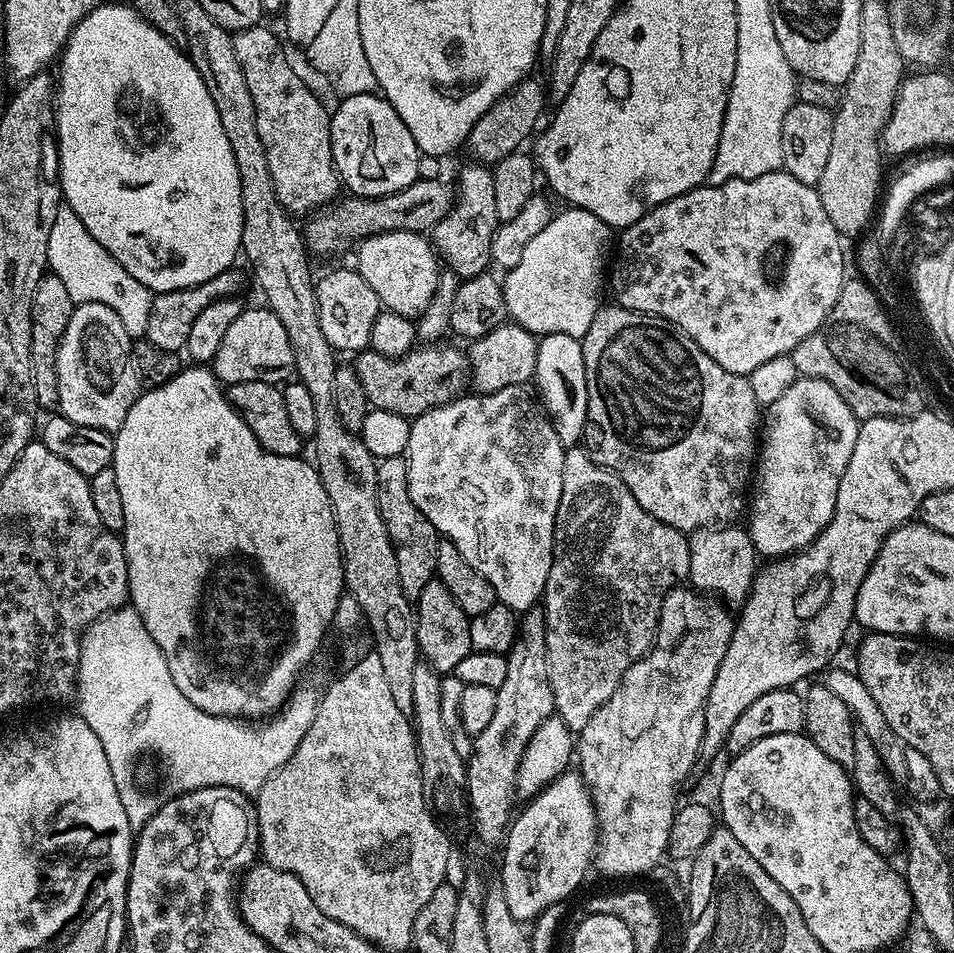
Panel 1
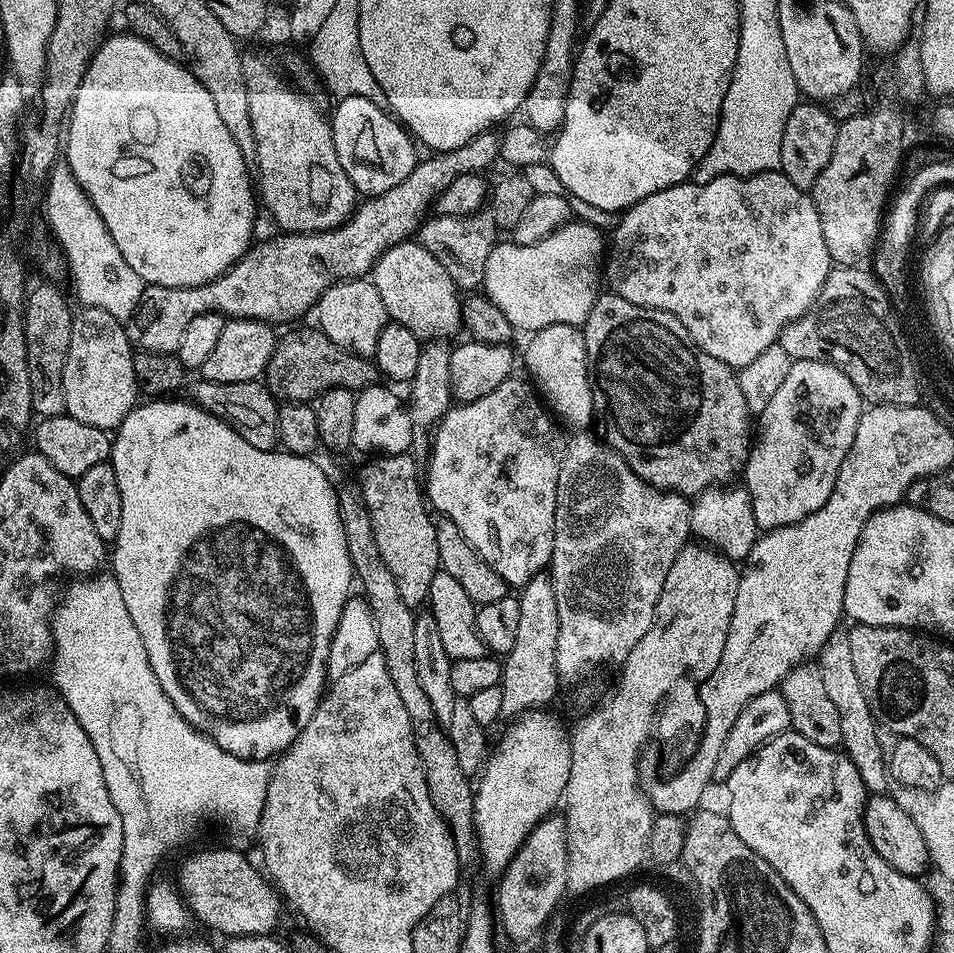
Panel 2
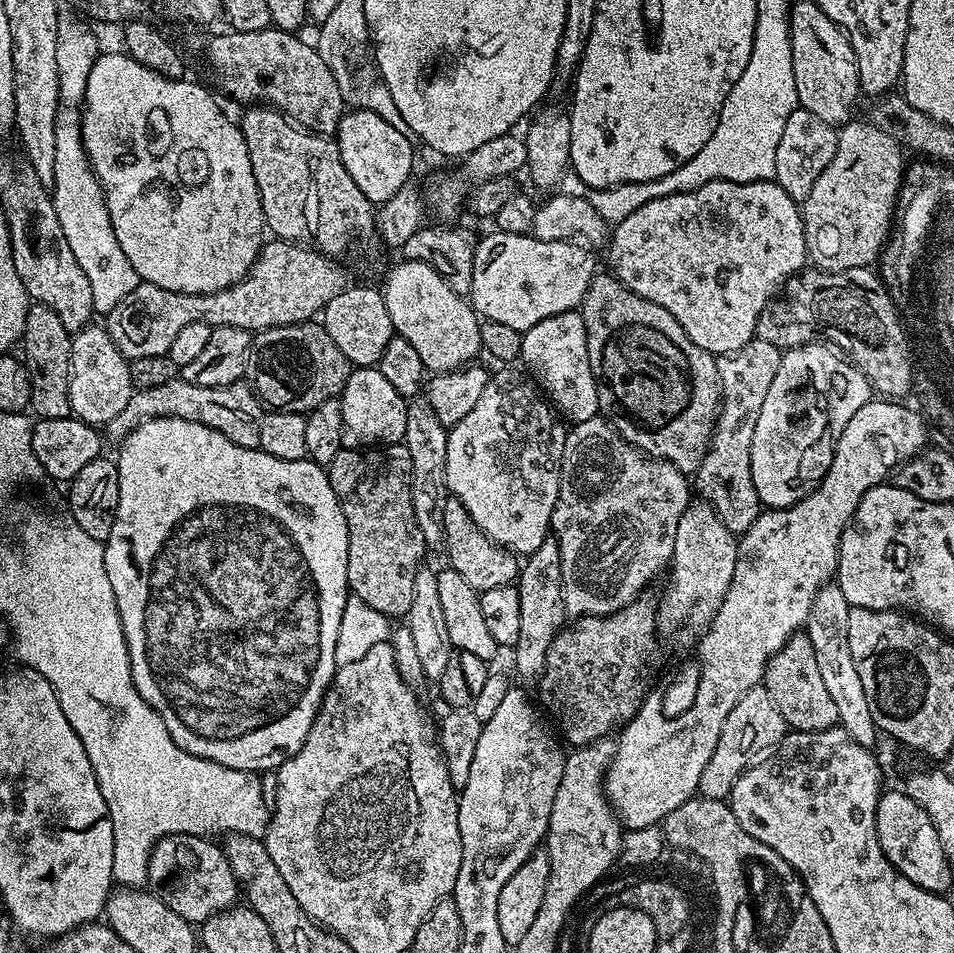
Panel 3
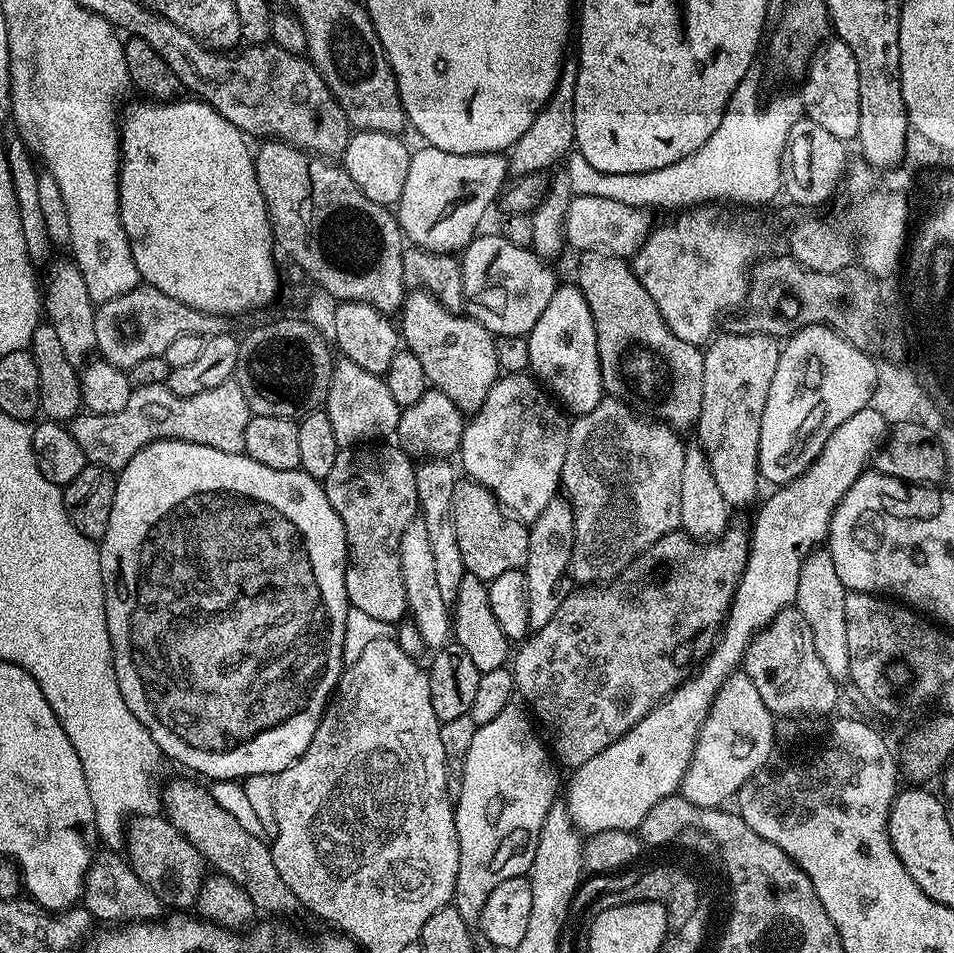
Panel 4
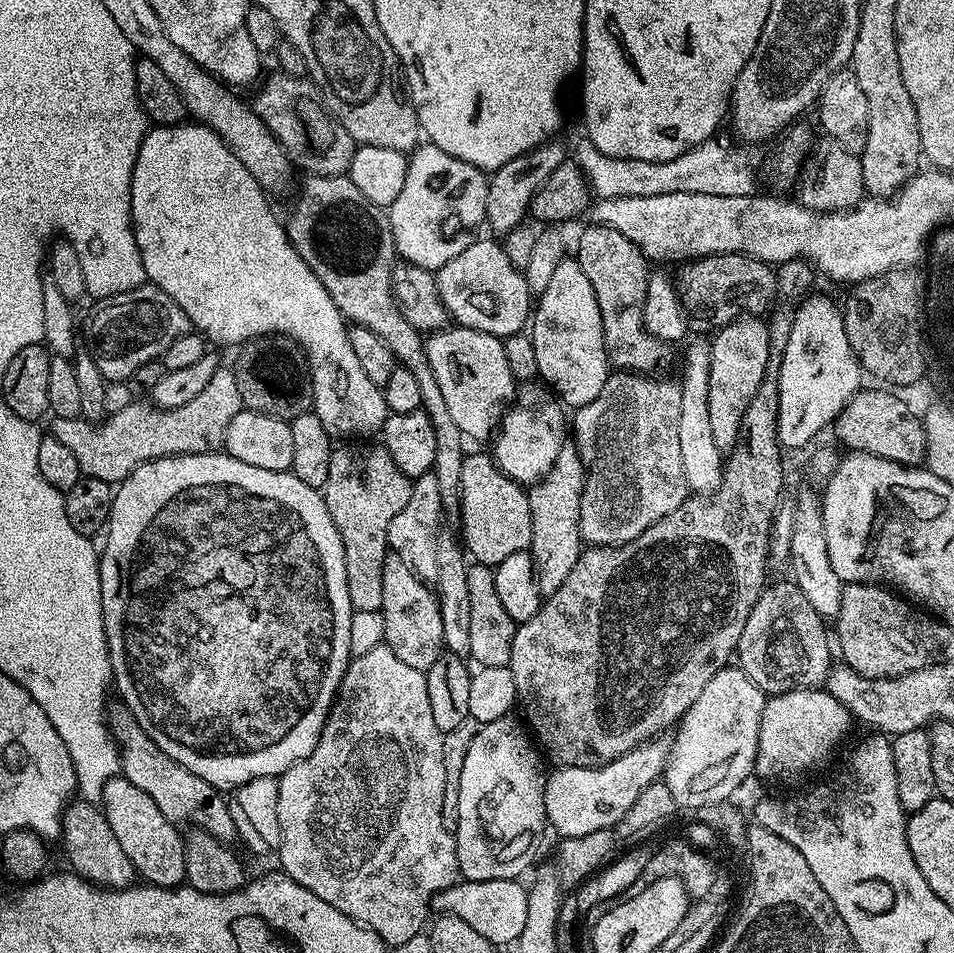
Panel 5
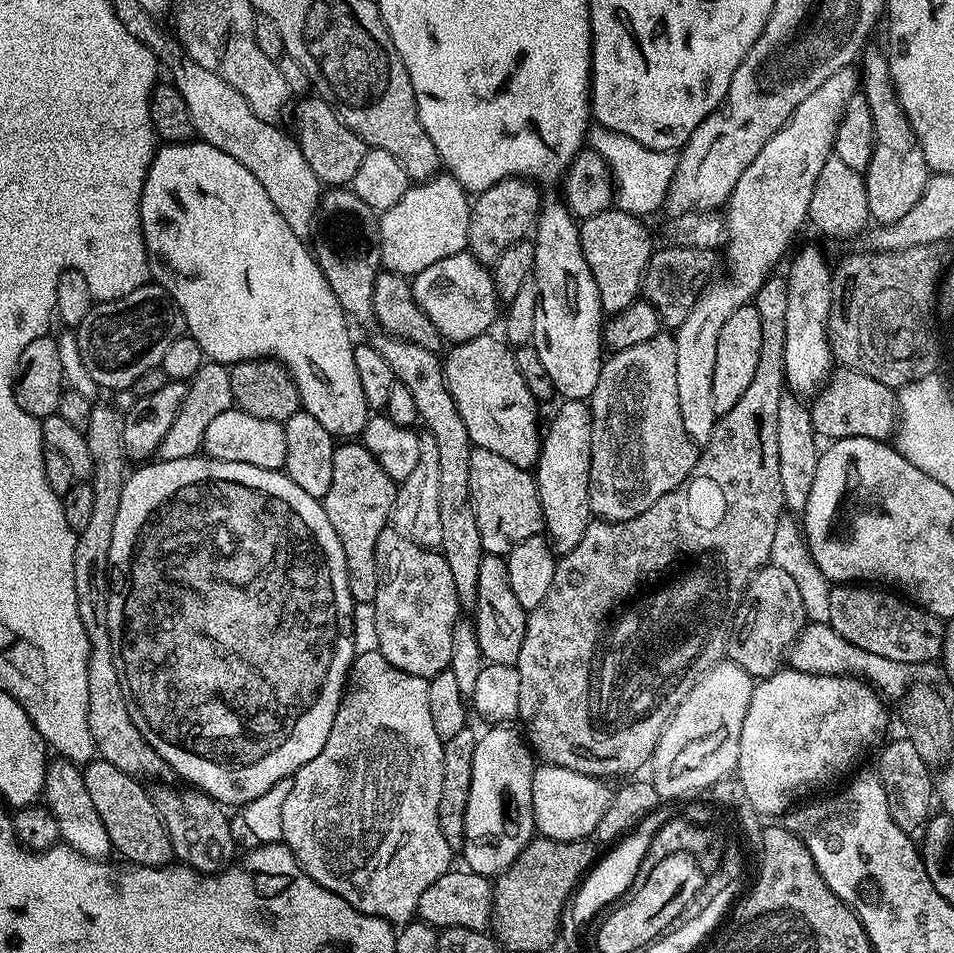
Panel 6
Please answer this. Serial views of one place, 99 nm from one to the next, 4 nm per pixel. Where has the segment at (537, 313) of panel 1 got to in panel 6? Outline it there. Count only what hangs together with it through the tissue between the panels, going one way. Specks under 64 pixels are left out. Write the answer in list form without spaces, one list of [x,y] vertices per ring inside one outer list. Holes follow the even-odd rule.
[[[465,250],[454,254],[450,258],[442,258],[442,262],[434,262],[434,266],[426,266],[417,276],[411,277],[412,297],[418,306],[438,326],[440,335],[448,342],[459,342],[462,340],[472,340],[475,336],[485,335],[492,323],[497,323],[498,313],[502,308],[502,301],[496,294],[496,283],[492,280],[491,271],[485,265],[481,264],[471,252]]]

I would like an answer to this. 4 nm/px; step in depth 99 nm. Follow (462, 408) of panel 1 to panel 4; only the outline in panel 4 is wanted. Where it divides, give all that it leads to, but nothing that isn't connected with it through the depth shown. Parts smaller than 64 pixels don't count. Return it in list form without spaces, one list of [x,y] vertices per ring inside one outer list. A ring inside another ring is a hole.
[[[528,372],[501,375],[490,386],[480,409],[471,413],[465,423],[458,453],[460,464],[464,467],[463,475],[469,480],[477,480],[483,488],[489,488],[501,508],[515,519],[521,522],[536,520],[561,491],[560,475],[562,462],[566,462],[569,423],[569,417],[561,411],[557,401]]]

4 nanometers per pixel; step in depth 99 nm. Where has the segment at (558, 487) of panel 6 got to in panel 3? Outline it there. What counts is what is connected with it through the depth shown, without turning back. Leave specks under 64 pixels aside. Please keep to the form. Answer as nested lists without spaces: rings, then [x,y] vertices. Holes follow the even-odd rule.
[[[549,535],[520,564],[518,583],[518,599],[520,600],[520,632],[515,648],[511,649],[510,656],[516,663],[516,672],[524,680],[535,681],[544,673],[546,654],[550,650],[550,642],[565,627],[566,613],[562,598],[562,554],[558,550],[555,536]]]

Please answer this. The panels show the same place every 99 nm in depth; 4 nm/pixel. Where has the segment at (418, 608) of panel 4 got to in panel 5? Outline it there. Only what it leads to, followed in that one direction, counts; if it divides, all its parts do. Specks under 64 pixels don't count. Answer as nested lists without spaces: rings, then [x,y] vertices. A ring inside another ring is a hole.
[[[427,472],[412,480],[410,498],[406,506],[394,514],[394,522],[390,522],[388,531],[388,547],[398,559],[406,565],[420,580],[435,581],[438,574],[438,540],[442,533],[440,520],[444,516],[442,494],[438,494],[438,478]]]

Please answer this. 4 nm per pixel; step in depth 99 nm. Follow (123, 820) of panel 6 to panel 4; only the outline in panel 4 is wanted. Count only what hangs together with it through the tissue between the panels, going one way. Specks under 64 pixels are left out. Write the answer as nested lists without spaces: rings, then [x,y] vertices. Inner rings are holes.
[[[163,815],[134,816],[127,821],[126,859],[128,865],[134,870],[134,874],[138,874],[138,878],[142,878],[142,882],[146,886],[150,886],[150,890],[154,890],[161,905],[168,907],[169,904],[172,910],[188,910],[195,905],[198,894],[204,885],[206,862],[202,858],[202,854],[198,854],[198,850],[194,850],[192,843]]]

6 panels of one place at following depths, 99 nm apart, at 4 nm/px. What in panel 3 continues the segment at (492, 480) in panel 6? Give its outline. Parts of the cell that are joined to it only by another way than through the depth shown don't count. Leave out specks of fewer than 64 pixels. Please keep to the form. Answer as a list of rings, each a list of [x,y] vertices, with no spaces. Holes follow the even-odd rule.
[[[454,498],[446,502],[445,514],[443,515],[445,527],[443,554],[448,555],[447,567],[453,568],[462,579],[474,586],[477,594],[486,590],[495,590],[498,586],[516,584],[520,574],[520,564],[513,553],[505,548],[499,548],[483,530],[470,518],[466,506]]]

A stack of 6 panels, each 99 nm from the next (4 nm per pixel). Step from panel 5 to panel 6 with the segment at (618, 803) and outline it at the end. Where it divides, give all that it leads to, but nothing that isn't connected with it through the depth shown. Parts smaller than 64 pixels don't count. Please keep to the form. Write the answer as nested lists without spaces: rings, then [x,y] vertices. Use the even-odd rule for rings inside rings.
[[[541,763],[536,769],[532,782],[532,813],[536,819],[535,831],[541,837],[550,840],[583,840],[595,833],[602,814],[606,814],[606,806],[610,806],[613,789],[607,788],[603,779],[586,774],[578,774],[574,770],[566,770],[562,766]]]

